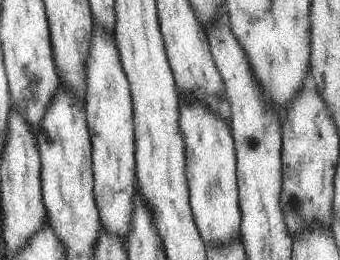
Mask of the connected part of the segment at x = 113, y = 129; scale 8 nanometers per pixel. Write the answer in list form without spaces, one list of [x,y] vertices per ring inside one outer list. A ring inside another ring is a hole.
[[[92,24],[92,37],[88,45],[88,57],[84,59],[84,71],[86,71],[86,85],[84,85],[84,115],[91,143],[91,166],[93,196],[96,209],[99,213],[101,228],[116,235],[120,239],[126,239],[128,225],[132,223],[132,195],[135,190],[135,161],[134,161],[134,124],[132,119],[132,101],[128,81],[124,77],[122,65],[118,57],[114,37],[102,29],[100,25]]]

